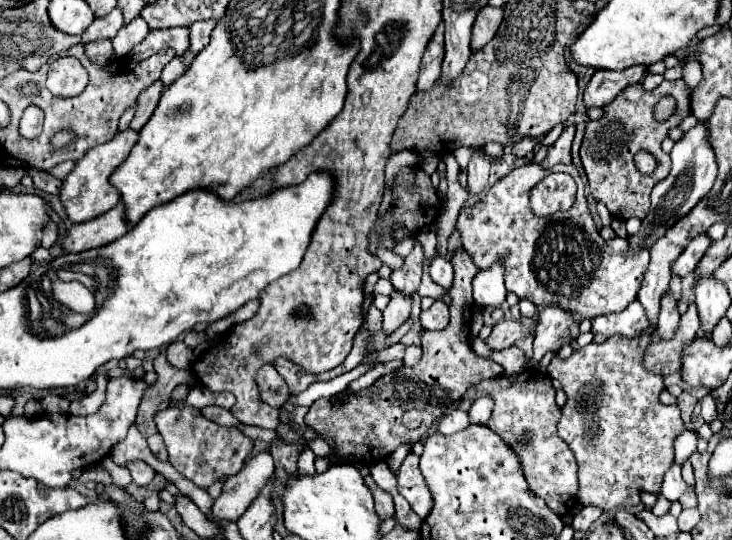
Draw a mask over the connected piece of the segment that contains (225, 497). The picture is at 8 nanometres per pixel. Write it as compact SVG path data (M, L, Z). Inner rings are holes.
M268 450L258 452L258 456L250 458L236 476L230 476L224 482L220 498L214 500L212 516L216 520L236 522L254 502L254 498L260 494L260 490L266 486L272 474L274 474L274 460L270 452Z

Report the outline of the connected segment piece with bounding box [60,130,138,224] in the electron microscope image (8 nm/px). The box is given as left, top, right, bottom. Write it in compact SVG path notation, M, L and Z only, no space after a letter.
M134 130L120 132L114 136L114 140L106 142L102 146L96 146L94 150L88 150L86 156L82 156L82 160L76 162L74 170L62 180L62 188L60 188L60 202L62 202L62 208L70 222L78 224L78 222L92 220L118 204L120 194L114 186L110 186L108 178L116 170L116 166L126 160L126 156L130 154L136 140L138 140L138 132L134 132Z

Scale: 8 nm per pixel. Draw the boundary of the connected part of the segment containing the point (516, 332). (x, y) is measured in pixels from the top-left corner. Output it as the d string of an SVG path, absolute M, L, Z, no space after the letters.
M500 320L492 326L490 336L484 340L492 350L504 350L508 346L512 346L520 336L528 336L528 328L522 322L508 322L508 320Z

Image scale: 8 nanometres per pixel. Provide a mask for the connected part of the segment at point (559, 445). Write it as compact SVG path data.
M526 368L514 376L500 376L494 380L478 382L462 400L476 400L482 396L490 396L494 400L492 416L486 422L490 430L498 432L498 436L508 442L508 446L518 454L522 462L522 472L526 474L526 482L530 490L540 496L548 508L552 508L558 516L566 516L576 506L578 492L578 476L576 476L576 460L572 450L562 442L556 434L556 424L560 420L560 408L556 404L556 390L546 372Z

